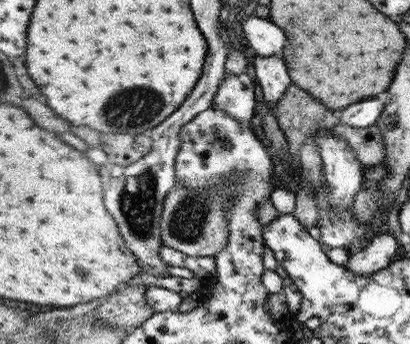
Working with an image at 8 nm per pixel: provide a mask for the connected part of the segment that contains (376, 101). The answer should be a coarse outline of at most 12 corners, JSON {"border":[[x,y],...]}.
{"border":[[374,96],[334,112],[339,124],[366,128],[384,111],[384,96]]}

